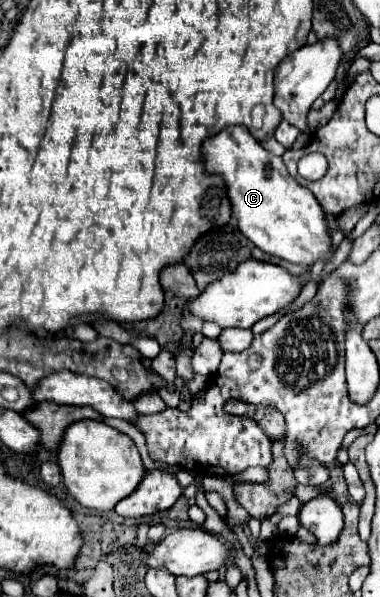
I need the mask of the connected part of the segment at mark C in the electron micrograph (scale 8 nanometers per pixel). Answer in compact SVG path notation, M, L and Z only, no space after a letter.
M227 127L207 139L203 159L205 169L223 177L239 229L261 251L305 267L315 261L327 263L333 257L325 211L315 195L299 185L285 169L283 159L265 151L245 127Z

